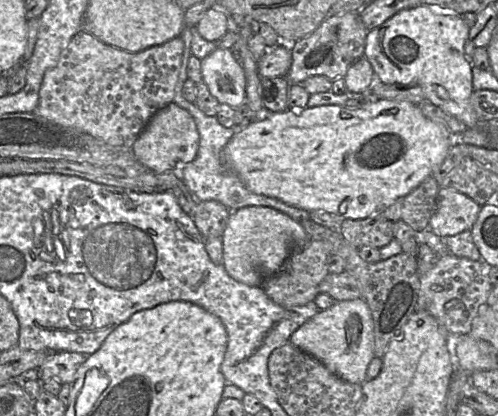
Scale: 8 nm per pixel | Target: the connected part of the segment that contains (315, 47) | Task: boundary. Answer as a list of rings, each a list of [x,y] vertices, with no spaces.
[[[360,12],[327,17],[311,34],[289,44],[292,63],[287,80],[291,84],[302,84],[312,76],[324,76],[330,80],[344,78],[350,66],[364,56],[369,32]]]

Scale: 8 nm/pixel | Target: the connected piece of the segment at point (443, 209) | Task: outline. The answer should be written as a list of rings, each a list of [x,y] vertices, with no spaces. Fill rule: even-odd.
[[[440,187],[428,228],[441,238],[470,230],[480,209],[481,206],[465,194],[453,188]]]

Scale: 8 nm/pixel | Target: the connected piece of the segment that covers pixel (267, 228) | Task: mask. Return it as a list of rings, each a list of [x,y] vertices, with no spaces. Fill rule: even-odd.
[[[251,206],[232,211],[221,237],[223,262],[226,272],[238,282],[252,287],[261,287],[263,281],[276,274],[290,255],[311,241],[299,222],[288,215],[269,207]]]

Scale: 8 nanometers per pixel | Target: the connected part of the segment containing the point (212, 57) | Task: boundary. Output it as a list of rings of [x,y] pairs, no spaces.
[[[217,47],[200,61],[203,81],[220,104],[237,109],[245,103],[245,73],[231,49]]]

